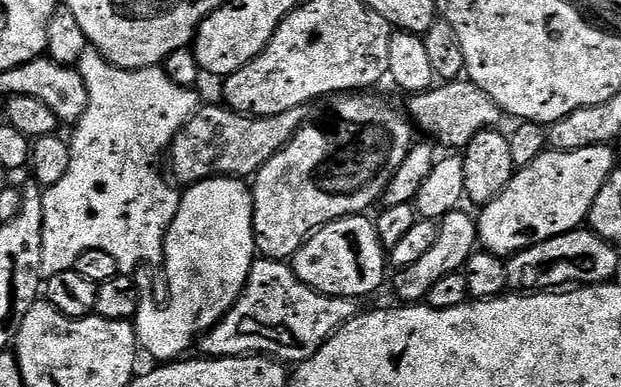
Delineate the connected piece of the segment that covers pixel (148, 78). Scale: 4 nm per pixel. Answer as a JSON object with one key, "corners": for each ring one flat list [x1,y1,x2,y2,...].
{"corners":[[89,49,86,53,82,53,78,70,82,81,86,81,86,93,88,94,88,104,86,105,86,113,82,113,80,122,75,124,73,135,70,135,68,148,70,149,70,170,66,173,66,177,62,177,62,181,58,181,58,185,47,188,44,191,44,200,42,201,42,269,41,276,47,277,54,273,62,273,63,271,71,271,75,268,78,257,82,257,82,253,86,253,90,249,102,249,102,253,110,253,110,257,114,257,114,261,118,261,121,272,135,272,135,267,140,267,145,263,152,270,152,295,155,306,165,307,170,301,170,281,164,272,164,238,168,235,170,225,174,221,174,217,178,213,178,205,180,204,181,192,170,182,169,176,160,172,160,162,165,162,166,156,169,154,171,145,178,137,180,130,187,125,188,122,196,115,202,106,202,100,195,94,197,93,191,87,183,87,175,83,163,66,147,67,138,71,127,71,121,67,116,67,109,63,99,51]]}

